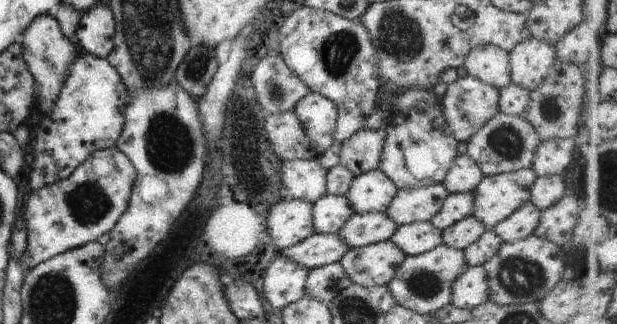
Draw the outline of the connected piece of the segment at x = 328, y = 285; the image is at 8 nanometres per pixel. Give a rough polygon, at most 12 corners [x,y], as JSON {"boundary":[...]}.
{"boundary":[[332,263],[308,272],[306,295],[330,304],[352,284]]}

